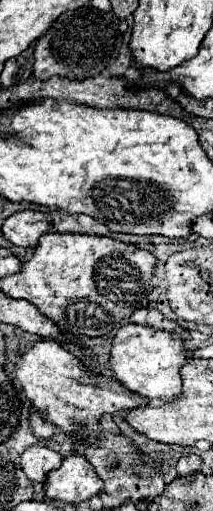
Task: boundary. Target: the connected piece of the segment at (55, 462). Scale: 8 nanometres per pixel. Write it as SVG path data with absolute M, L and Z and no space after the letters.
M31 445L21 455L21 469L35 483L45 483L47 473L59 467L61 467L61 455L43 445Z

